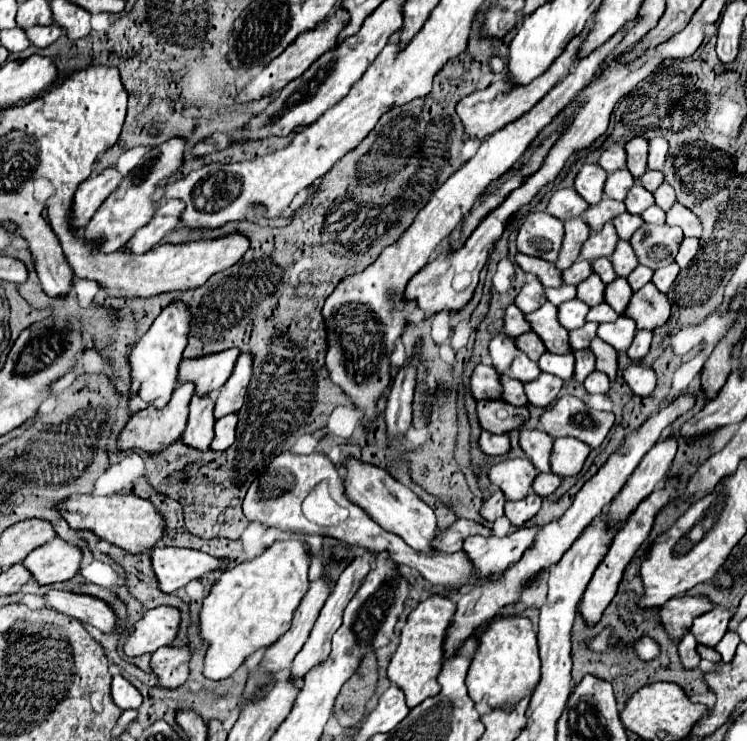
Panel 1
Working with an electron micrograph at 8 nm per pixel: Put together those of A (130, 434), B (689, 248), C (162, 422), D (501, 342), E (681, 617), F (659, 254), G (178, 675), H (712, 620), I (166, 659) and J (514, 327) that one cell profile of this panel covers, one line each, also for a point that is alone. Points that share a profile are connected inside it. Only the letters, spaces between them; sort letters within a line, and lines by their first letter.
A C
B
D
E
F
G I
H
J

